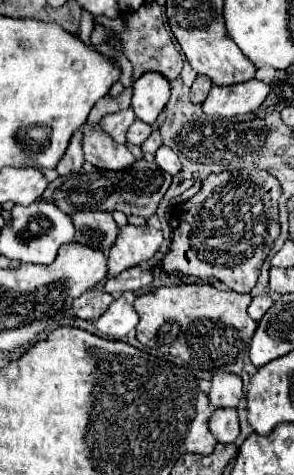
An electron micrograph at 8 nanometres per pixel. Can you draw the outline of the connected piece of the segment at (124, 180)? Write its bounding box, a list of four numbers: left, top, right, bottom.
[41,159,171,217]

